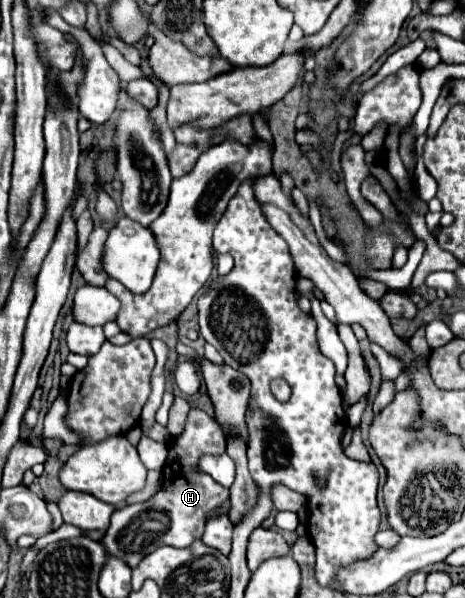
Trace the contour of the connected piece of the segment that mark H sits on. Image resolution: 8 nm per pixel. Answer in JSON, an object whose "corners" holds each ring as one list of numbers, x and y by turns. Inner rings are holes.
{"corners":[[190,409,184,433,168,443,168,459,162,469,162,489,144,503,126,505,112,513,110,527,102,539,106,551,124,559,130,567,136,567,158,547,188,547,200,539,208,515,228,499,228,489,216,483,210,475,196,471,196,463,202,455,222,455,224,443,226,441,220,427,216,427,216,421,200,409]]}

